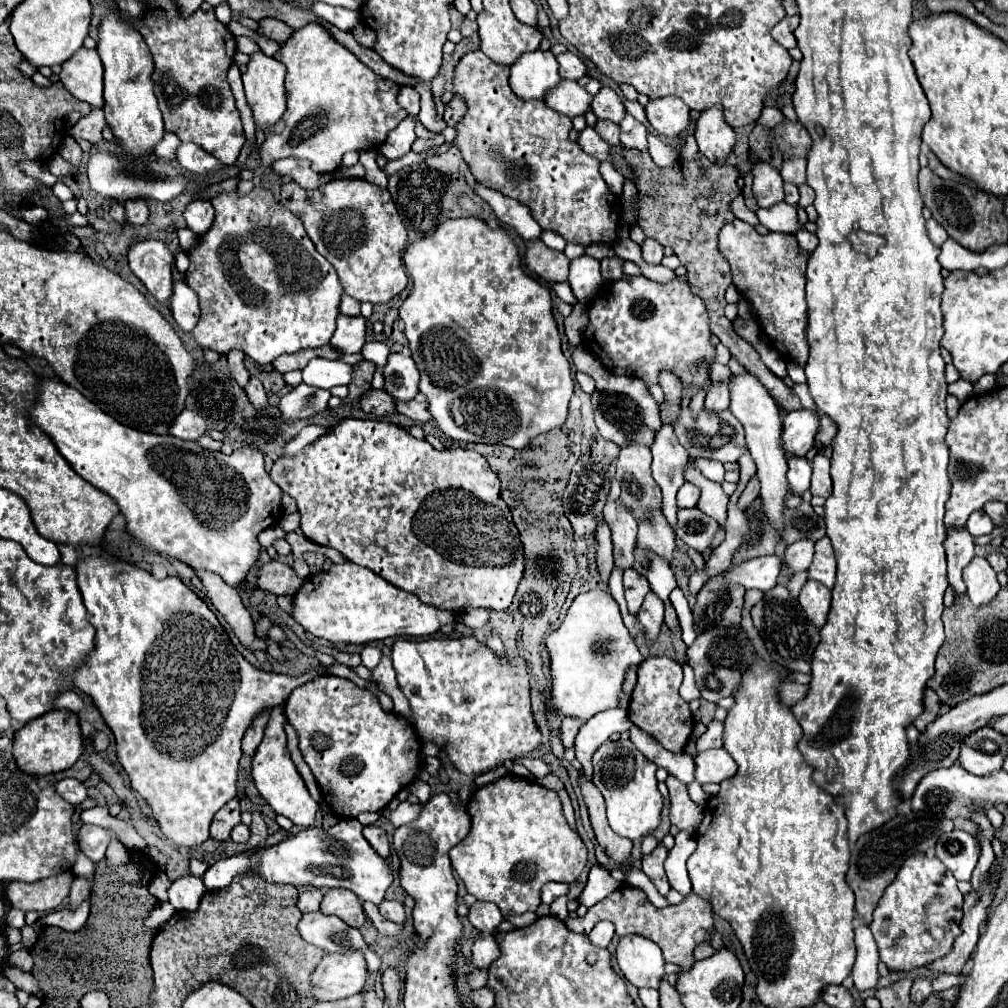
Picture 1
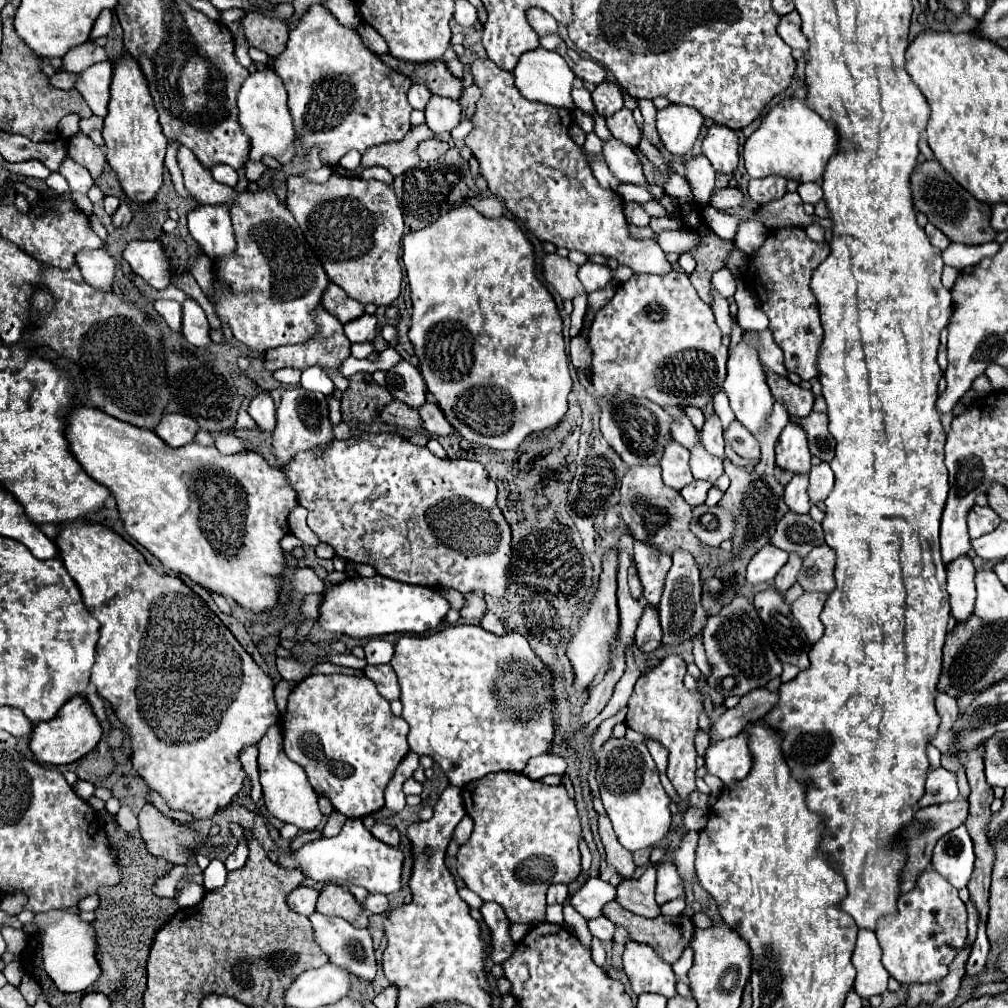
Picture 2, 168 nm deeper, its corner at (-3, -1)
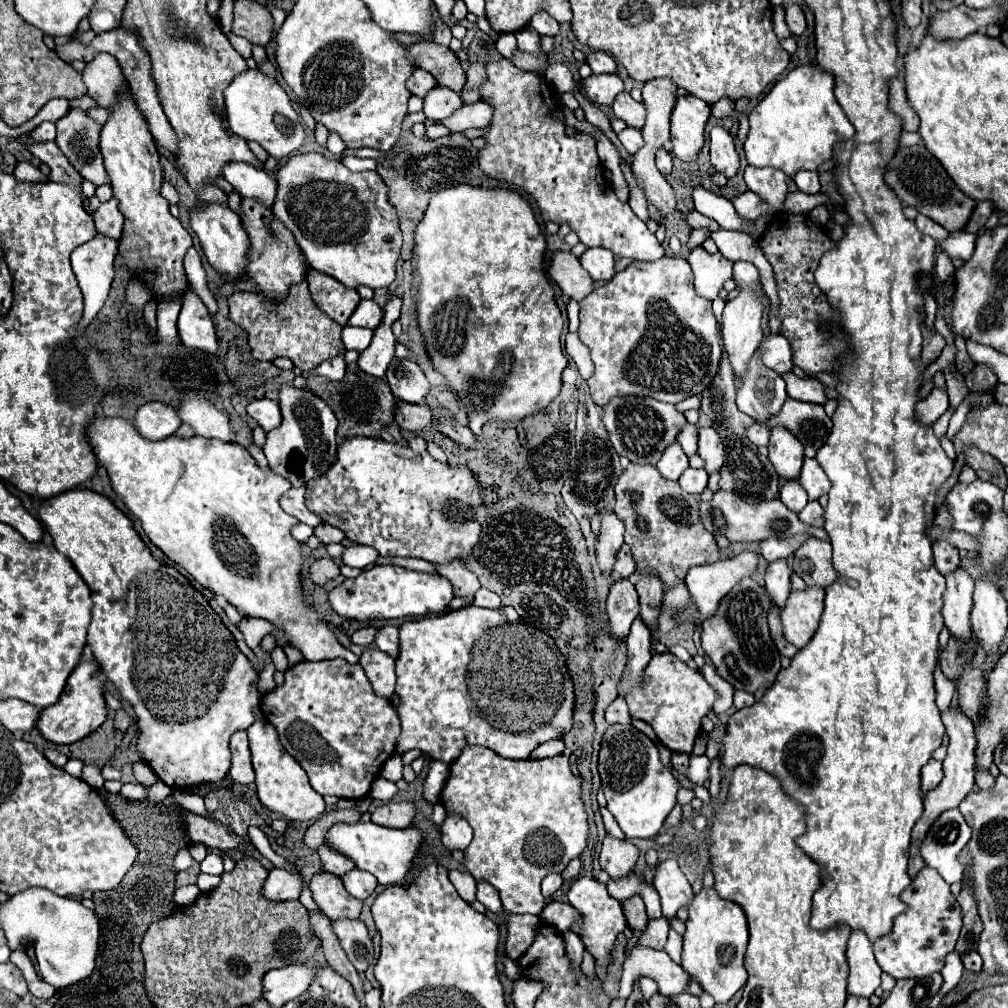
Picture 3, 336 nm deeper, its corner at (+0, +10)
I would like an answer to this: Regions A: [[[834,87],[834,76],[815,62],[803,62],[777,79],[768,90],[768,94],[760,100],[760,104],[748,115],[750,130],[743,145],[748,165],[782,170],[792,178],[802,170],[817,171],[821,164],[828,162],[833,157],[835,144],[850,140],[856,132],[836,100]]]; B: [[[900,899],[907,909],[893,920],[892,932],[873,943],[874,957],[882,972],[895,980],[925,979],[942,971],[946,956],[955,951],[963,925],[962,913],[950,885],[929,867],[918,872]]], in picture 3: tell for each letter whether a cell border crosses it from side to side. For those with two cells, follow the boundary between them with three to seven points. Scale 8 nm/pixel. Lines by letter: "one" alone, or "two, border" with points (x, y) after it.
A: one
B: one

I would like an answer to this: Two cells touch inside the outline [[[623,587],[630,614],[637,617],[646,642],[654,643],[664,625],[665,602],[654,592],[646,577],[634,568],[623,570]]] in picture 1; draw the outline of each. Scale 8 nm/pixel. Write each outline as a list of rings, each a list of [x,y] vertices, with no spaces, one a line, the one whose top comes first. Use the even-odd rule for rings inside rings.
[[[627,568],[623,570],[623,587],[625,588],[625,599],[628,605],[628,611],[630,614],[634,614],[635,617],[638,615],[638,610],[644,603],[645,594],[651,591],[651,586],[648,583],[646,577],[639,574],[634,568]]]
[[[654,592],[645,594],[644,603],[638,610],[637,620],[641,625],[646,642],[654,643],[664,625],[665,602]]]

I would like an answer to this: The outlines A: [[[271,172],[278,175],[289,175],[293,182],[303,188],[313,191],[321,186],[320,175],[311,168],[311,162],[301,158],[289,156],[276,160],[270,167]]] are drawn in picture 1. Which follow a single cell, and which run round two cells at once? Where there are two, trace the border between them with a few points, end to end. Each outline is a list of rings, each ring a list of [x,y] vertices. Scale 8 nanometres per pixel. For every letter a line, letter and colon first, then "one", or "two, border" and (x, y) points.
A: one

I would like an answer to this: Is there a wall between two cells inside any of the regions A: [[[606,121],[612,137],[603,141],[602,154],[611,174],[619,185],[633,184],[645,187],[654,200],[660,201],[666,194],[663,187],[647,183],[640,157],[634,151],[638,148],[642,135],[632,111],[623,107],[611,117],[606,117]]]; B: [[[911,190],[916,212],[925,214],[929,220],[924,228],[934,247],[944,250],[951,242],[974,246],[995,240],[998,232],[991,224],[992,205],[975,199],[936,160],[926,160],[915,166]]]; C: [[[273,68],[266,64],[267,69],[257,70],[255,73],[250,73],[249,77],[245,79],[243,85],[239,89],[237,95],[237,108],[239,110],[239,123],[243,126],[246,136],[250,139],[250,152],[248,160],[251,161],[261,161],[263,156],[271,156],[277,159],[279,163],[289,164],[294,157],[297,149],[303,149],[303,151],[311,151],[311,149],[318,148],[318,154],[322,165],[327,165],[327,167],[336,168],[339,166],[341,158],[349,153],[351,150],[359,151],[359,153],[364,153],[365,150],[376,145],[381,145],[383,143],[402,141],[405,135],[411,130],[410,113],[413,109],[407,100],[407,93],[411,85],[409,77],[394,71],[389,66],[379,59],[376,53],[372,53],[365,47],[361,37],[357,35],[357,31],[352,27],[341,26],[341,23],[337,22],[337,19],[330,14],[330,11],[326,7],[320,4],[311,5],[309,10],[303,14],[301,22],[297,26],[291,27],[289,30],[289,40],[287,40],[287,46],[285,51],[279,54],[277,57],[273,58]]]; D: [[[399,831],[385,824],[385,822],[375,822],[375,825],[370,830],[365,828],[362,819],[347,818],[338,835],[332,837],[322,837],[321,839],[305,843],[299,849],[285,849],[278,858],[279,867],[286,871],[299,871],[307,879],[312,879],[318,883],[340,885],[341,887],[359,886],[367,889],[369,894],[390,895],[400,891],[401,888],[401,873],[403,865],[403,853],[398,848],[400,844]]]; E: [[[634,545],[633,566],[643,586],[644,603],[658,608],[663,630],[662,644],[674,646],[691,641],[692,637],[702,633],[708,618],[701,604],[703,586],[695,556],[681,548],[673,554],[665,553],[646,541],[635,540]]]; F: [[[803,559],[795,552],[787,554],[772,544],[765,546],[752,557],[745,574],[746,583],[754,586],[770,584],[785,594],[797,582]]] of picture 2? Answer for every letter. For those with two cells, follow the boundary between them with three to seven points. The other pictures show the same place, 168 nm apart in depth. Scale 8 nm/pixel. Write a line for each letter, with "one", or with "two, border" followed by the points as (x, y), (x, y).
A: two, border (612, 137), (623, 142), (634, 148)
B: two, border (928, 223), (934, 224), (951, 241)
C: two, border (272, 69), (279, 75), (286, 90), (287, 107), (293, 120), (293, 132), (297, 148)
D: two, border (370, 830), (376, 838), (386, 844), (397, 847)
E: two, border (672, 554), (671, 565), (665, 575), (662, 593), (657, 603), (658, 607)
F: two, border (788, 554), (786, 561), (772, 580), (772, 584)

